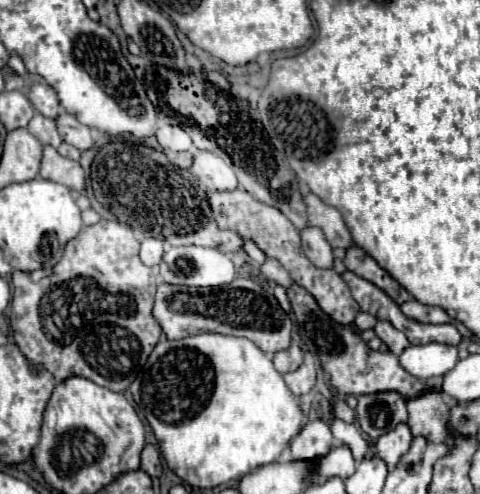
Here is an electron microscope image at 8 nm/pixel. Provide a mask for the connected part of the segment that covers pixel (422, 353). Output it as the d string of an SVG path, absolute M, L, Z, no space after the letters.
M447 344L409 346L399 356L399 364L419 380L441 378L457 364L457 348Z

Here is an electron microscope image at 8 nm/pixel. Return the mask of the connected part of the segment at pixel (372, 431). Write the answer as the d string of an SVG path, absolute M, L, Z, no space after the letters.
M397 392L369 394L359 396L357 400L357 424L361 432L373 442L377 442L383 432L391 432L395 424L407 422L407 404Z

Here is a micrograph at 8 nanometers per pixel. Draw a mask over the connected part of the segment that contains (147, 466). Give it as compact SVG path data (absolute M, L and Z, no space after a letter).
M147 444L143 454L141 454L141 470L147 472L151 478L159 478L163 472L161 460L159 460L159 450L151 444Z

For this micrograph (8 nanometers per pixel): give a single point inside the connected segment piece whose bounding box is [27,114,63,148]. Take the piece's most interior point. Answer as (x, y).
(44, 129)

